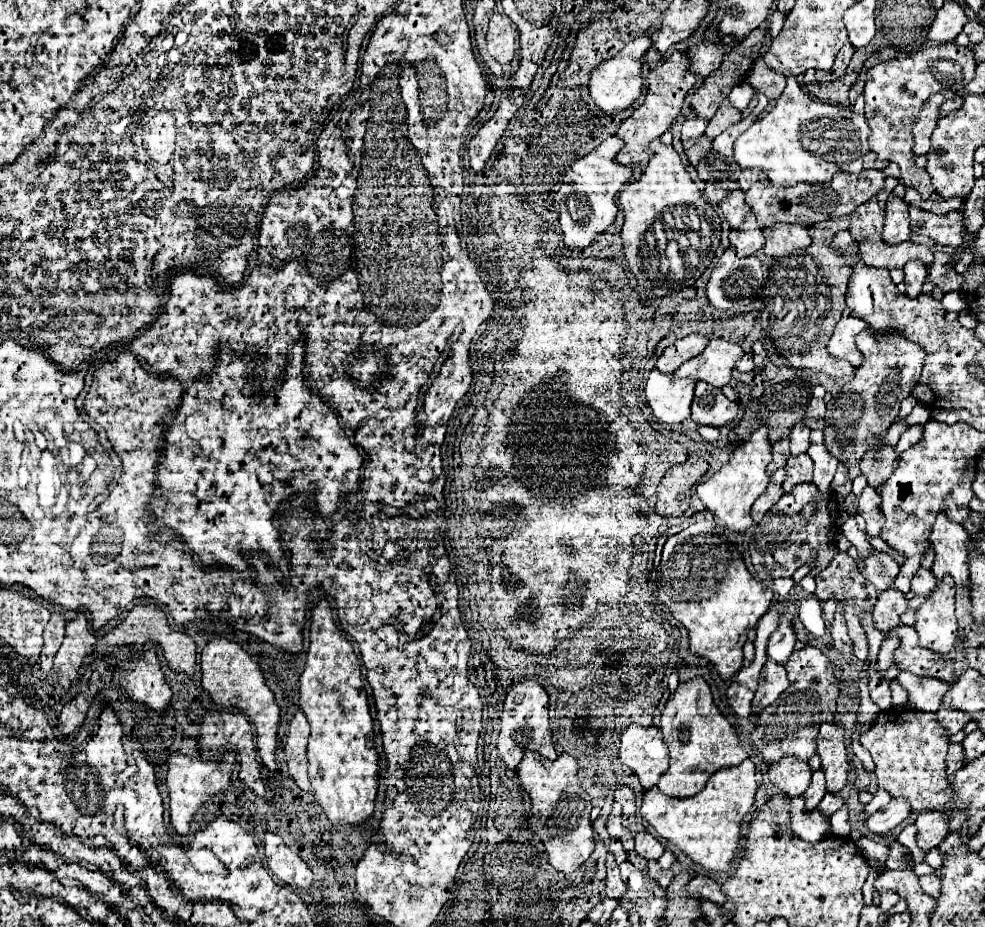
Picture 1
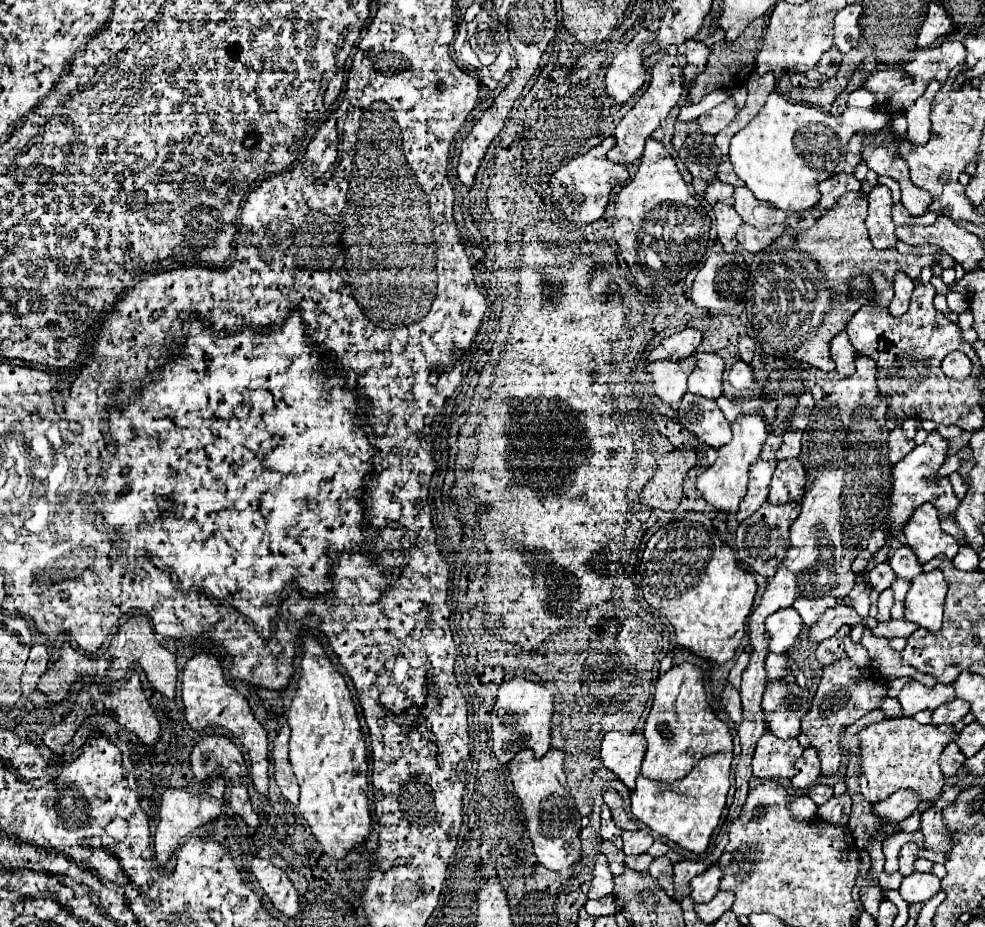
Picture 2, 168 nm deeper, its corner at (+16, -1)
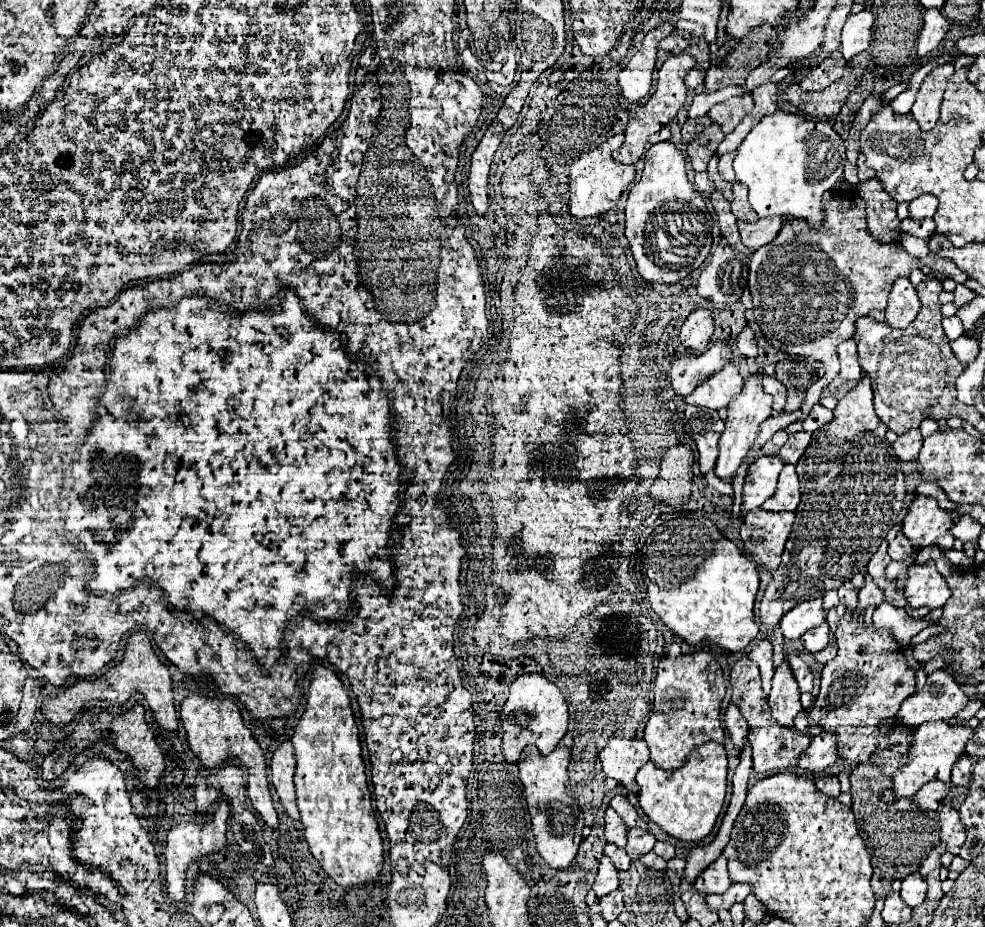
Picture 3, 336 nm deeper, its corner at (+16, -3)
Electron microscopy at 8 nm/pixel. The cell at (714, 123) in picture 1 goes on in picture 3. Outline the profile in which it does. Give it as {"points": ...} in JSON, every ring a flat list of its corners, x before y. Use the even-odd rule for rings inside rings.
{"points":[[750,94,734,96,734,98,728,98,726,102,716,104,716,106,708,112,708,116,712,118,712,122,716,122,716,124,722,126,722,132,724,132,724,134,728,134,728,132,732,132,732,130,738,126,738,122,750,112,752,104,754,104,754,102,752,102,752,96,750,96]]}

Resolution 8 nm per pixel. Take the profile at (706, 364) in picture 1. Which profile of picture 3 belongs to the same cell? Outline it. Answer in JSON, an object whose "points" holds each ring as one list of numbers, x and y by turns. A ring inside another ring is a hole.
{"points":[[734,364,724,366,720,372,712,374,712,378,704,380,692,394,688,394,684,400,686,404,694,404,694,406,704,406,704,408,712,408,712,410,720,410,726,408,728,402,740,394,744,386,744,378,740,376,740,372,736,370]]}

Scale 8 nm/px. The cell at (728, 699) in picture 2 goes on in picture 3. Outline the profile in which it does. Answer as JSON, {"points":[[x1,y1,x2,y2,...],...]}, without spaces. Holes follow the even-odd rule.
{"points":[[730,704,728,710,726,710,726,716,724,716,724,722,726,722,726,728,728,728,730,736,732,736,734,746,736,746,738,750,742,750,742,748,744,748,744,742,746,742,744,738,746,738,746,734,748,734,748,724,746,724,746,720,742,718,740,710]]}

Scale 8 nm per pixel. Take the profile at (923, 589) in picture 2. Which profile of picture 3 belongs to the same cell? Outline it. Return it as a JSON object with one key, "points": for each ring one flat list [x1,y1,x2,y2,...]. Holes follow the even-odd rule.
{"points":[[926,562,922,566,912,564,908,568,908,580,904,596,912,608,942,608,950,598,950,588,946,580,936,570,934,562]]}

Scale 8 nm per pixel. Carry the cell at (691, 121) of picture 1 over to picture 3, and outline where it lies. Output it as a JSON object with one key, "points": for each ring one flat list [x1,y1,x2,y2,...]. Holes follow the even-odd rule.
{"points":[[726,86,718,92,698,92,692,100,692,106,688,108,688,116,690,118,698,118,698,116,704,116,708,114,708,110,716,104,720,104,722,100,726,100,728,96,740,96,744,94,744,88,740,86]]}

